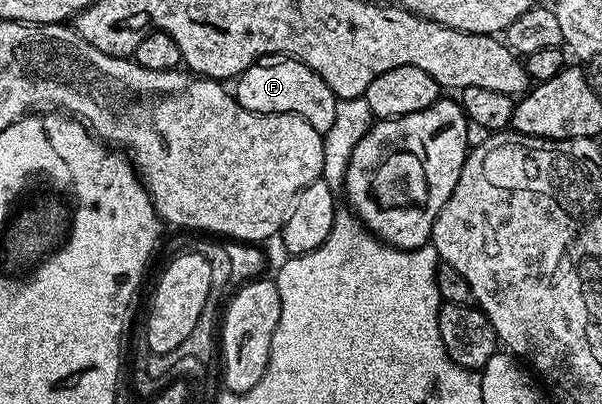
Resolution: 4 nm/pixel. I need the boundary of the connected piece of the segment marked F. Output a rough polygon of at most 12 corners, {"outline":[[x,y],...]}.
{"outline":[[295,58],[259,60],[232,93],[248,112],[295,114],[323,136],[340,99]]}

